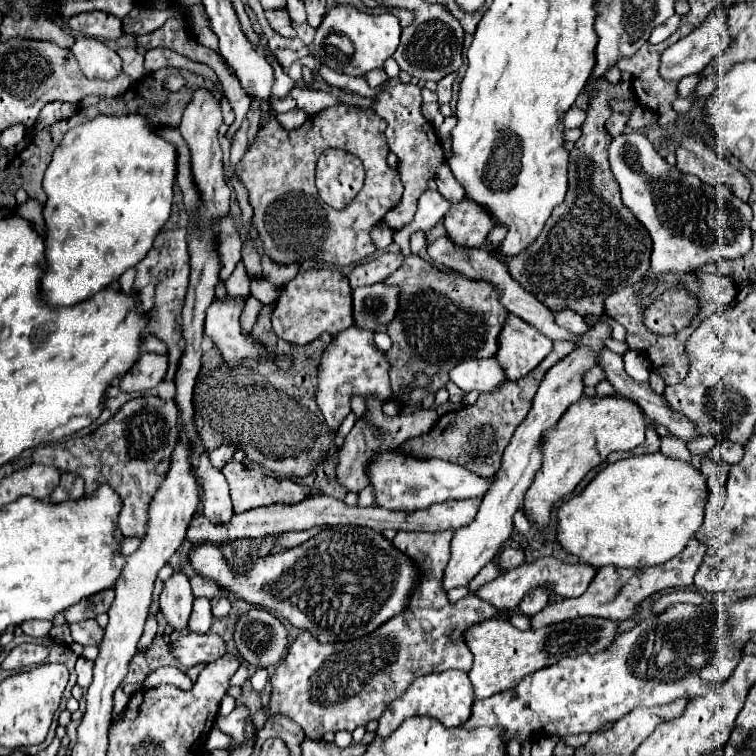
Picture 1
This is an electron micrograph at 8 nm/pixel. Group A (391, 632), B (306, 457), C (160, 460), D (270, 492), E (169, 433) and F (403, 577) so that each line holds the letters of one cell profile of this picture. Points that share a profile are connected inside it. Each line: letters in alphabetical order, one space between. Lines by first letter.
A
B
C E
D
F

